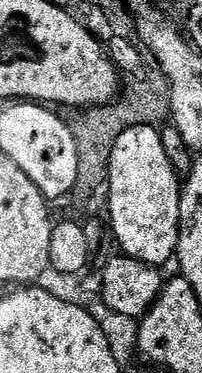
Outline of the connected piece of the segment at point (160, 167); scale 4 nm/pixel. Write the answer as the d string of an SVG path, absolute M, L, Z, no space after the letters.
M139 126L138 128L130 128L126 132L117 134L116 143L110 152L110 160L108 161L108 183L110 184L110 192L108 193L107 213L112 213L112 230L110 226L110 234L116 237L116 242L121 246L123 253L129 258L136 258L140 262L144 262L148 266L157 268L163 267L163 262L172 262L176 256L176 245L180 239L180 191L182 189L181 175L177 174L174 164L171 163L169 156L166 156L166 149L163 147L163 136L161 131L154 126Z

